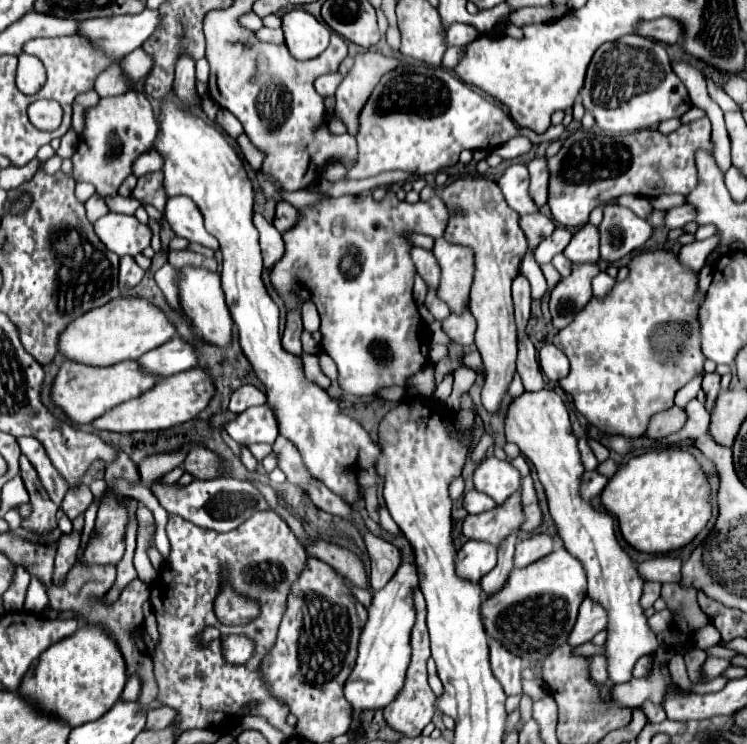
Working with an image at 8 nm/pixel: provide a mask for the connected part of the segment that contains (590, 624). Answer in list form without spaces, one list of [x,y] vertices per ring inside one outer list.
[[[586,597],[586,601],[580,605],[578,621],[568,635],[568,645],[578,647],[578,645],[590,641],[596,633],[600,633],[606,627],[606,623],[608,623],[606,611]]]

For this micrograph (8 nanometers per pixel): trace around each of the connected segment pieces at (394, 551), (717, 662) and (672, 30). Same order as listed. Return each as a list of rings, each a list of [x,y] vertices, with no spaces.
[[[370,531],[364,535],[370,559],[372,559],[372,575],[370,575],[370,585],[372,591],[382,589],[398,571],[400,567],[400,549],[392,543],[386,543],[378,537],[374,537]]]
[[[708,657],[708,659],[706,659],[706,663],[704,663],[704,667],[702,667],[702,671],[704,671],[704,675],[706,675],[706,681],[710,681],[710,679],[714,679],[714,677],[722,675],[722,671],[724,671],[728,665],[730,665],[730,661],[728,661],[728,659]]]
[[[662,17],[654,21],[642,21],[640,25],[636,25],[634,33],[642,37],[650,37],[660,43],[676,43],[682,37],[682,27],[680,23]]]

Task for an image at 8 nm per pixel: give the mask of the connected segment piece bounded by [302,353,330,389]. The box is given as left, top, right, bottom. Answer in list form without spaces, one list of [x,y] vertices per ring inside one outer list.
[[[302,353],[302,359],[304,359],[304,371],[306,371],[306,377],[308,377],[310,381],[314,381],[316,385],[328,389],[328,387],[330,387],[330,379],[320,371],[318,357],[316,357],[316,355],[308,355],[308,353]]]

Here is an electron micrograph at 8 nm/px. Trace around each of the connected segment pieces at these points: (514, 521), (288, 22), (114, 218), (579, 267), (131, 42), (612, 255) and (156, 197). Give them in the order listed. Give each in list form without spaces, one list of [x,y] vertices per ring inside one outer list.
[[[518,489],[506,503],[498,505],[498,509],[480,515],[468,515],[462,523],[462,533],[468,539],[500,545],[506,537],[518,533],[524,521],[526,515],[522,513],[522,495]]]
[[[294,9],[282,15],[284,41],[296,59],[314,59],[328,47],[330,29],[308,11]]]
[[[108,213],[94,223],[94,229],[102,243],[120,257],[134,257],[150,247],[152,241],[152,229],[132,215]]]
[[[572,263],[572,273],[552,289],[550,313],[556,329],[564,329],[586,307],[592,299],[590,281],[598,273],[598,263]]]
[[[144,9],[138,15],[114,15],[102,19],[86,19],[80,23],[80,35],[96,43],[108,57],[124,57],[142,47],[144,41],[158,29],[162,15],[154,9]]]
[[[606,207],[600,223],[600,259],[616,261],[648,241],[652,227],[626,207]]]
[[[156,171],[156,173],[148,173],[148,175],[138,177],[132,197],[136,197],[140,203],[150,203],[162,211],[166,205],[166,193],[162,187],[162,173]]]

